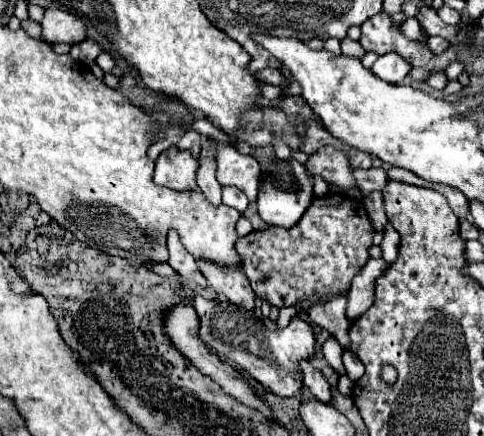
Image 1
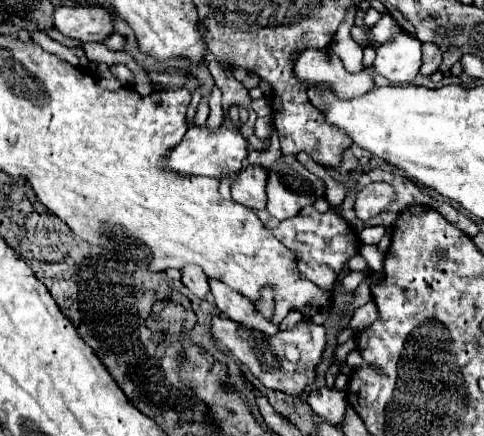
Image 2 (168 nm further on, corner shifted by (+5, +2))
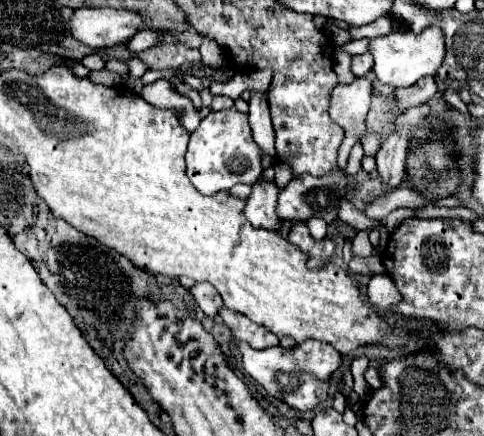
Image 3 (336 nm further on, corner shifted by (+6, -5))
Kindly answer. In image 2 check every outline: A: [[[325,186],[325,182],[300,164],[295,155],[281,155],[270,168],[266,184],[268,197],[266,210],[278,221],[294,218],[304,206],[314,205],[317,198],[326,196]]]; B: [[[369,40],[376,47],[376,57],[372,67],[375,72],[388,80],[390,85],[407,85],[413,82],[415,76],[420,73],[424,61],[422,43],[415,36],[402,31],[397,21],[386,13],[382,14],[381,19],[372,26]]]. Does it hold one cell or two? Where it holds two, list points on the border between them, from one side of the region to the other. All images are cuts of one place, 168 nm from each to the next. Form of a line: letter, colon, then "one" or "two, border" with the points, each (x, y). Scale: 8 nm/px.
A: one
B: two, border (402, 31), (399, 31), (376, 47)

